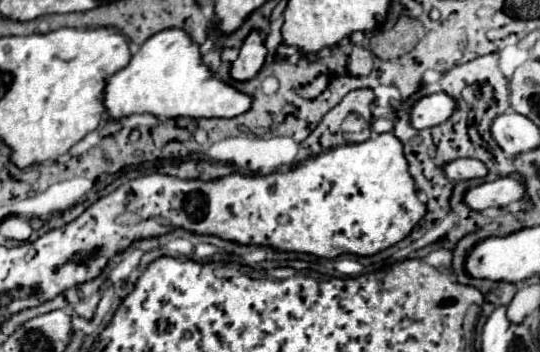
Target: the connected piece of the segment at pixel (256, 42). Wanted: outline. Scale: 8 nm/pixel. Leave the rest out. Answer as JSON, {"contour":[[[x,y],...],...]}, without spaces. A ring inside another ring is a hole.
{"contour":[[[250,32],[248,38],[244,40],[238,58],[232,62],[230,76],[238,82],[250,80],[250,76],[256,76],[264,64],[266,58],[266,46],[260,36],[260,32]]]}

